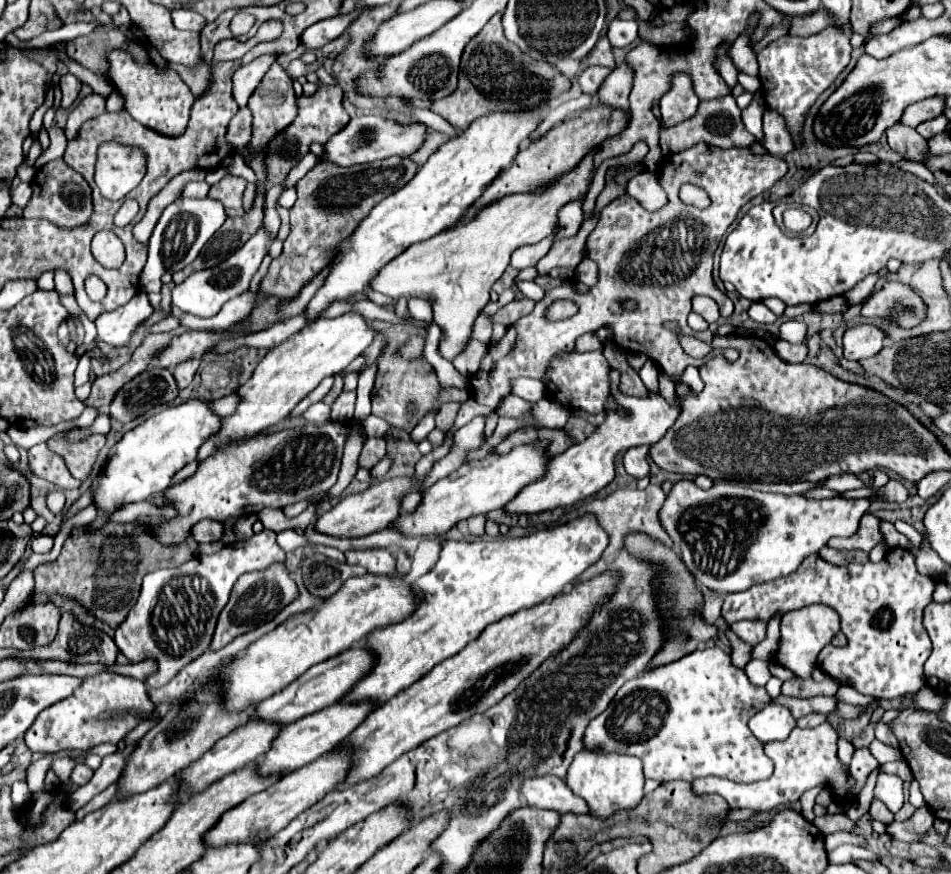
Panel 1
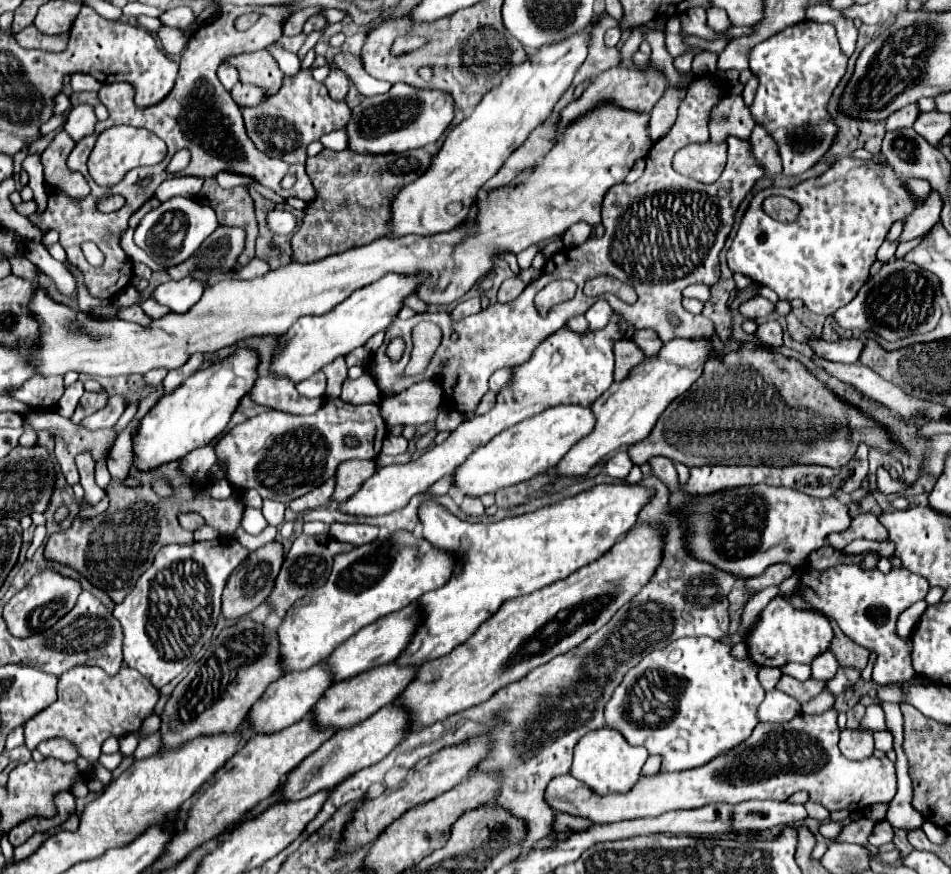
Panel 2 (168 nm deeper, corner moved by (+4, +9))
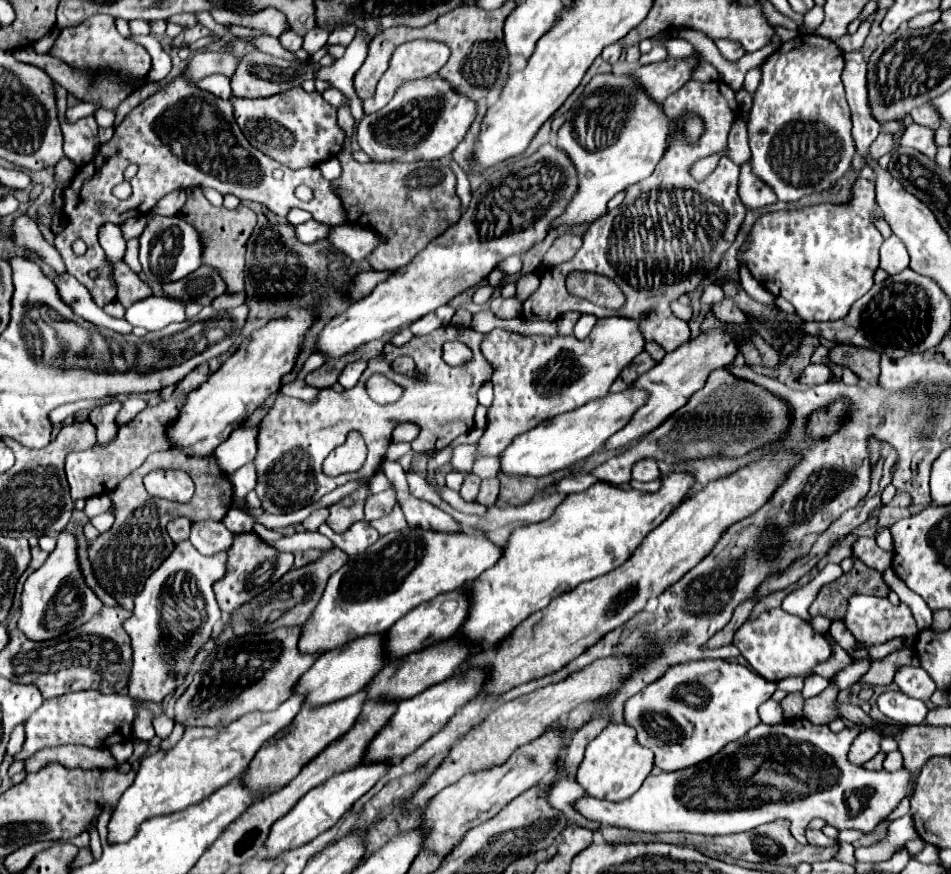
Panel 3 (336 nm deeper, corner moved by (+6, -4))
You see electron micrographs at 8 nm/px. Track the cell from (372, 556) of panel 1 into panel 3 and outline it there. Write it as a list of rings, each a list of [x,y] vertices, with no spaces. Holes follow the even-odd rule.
[[[362,520],[362,522],[356,522],[354,526],[350,526],[346,532],[338,534],[334,532],[328,524],[322,524],[320,534],[328,536],[336,548],[344,550],[348,556],[354,556],[354,554],[362,554],[368,546],[372,546],[376,540],[378,540],[378,532],[370,526],[370,522]]]

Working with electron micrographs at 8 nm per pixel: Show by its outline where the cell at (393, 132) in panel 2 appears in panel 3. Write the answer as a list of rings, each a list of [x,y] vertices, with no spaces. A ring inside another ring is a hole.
[[[430,76],[424,80],[408,80],[380,112],[362,118],[356,138],[360,148],[376,162],[438,160],[450,156],[464,140],[476,114],[476,102],[456,92],[444,78]]]

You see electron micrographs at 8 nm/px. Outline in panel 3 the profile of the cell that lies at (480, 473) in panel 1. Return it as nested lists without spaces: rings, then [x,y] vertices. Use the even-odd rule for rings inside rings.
[[[626,388],[618,394],[608,394],[604,400],[592,400],[584,404],[582,408],[576,408],[572,412],[564,412],[560,416],[548,418],[540,422],[530,432],[518,436],[504,452],[502,452],[502,466],[500,470],[510,476],[546,476],[550,472],[570,468],[572,464],[580,462],[582,458],[588,458],[596,450],[600,450],[606,440],[624,428],[628,424],[628,418],[632,418],[632,412],[640,408],[648,400],[648,392]]]

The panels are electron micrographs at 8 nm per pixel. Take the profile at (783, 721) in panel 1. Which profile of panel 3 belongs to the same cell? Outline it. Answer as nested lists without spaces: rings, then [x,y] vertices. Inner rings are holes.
[[[766,700],[760,708],[758,708],[758,714],[760,714],[760,720],[764,722],[764,724],[782,724],[782,722],[786,722],[784,720],[784,716],[782,716],[782,708],[780,708],[780,704],[776,702],[776,700]]]

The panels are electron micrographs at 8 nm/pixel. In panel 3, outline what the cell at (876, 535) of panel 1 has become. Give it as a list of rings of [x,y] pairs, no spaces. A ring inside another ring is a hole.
[[[858,538],[854,544],[854,556],[878,572],[888,570],[892,564],[892,552],[880,550],[874,538]]]

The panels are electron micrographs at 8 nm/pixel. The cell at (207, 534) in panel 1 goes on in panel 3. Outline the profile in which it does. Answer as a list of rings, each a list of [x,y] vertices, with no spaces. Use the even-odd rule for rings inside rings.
[[[184,516],[168,522],[168,534],[170,534],[170,538],[174,540],[174,544],[178,544],[178,542],[182,542],[182,540],[188,540],[188,536],[190,536],[190,526],[192,526],[192,522],[188,522],[188,518],[184,518]]]

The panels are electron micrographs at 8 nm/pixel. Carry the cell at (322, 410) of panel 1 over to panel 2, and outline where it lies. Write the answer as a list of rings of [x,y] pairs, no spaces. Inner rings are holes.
[[[258,363],[256,371],[258,371],[258,379],[248,393],[256,405],[266,405],[276,411],[286,411],[290,415],[312,415],[320,409],[322,405],[320,397],[308,399],[308,397],[298,395],[292,381],[274,379],[268,373],[268,363]]]

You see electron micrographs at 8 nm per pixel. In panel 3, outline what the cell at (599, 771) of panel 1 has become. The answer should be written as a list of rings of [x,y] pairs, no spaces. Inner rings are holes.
[[[608,724],[588,746],[584,760],[578,768],[576,782],[594,798],[604,798],[610,802],[620,802],[632,796],[654,766],[652,750],[636,742],[636,730],[628,724]]]

